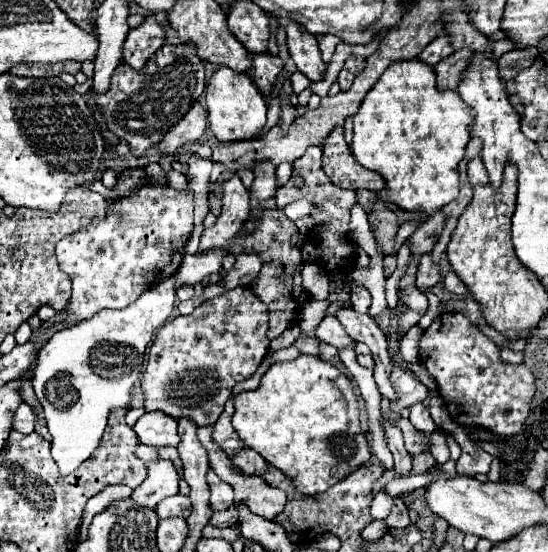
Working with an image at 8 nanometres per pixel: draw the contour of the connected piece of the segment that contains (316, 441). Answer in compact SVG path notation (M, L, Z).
M301 354L291 362L275 362L261 378L261 388L253 392L241 392L235 396L233 428L245 446L259 452L271 466L291 476L301 494L319 494L349 476L349 472L369 462L371 446L359 424L359 402L351 380L333 364L319 356Z

